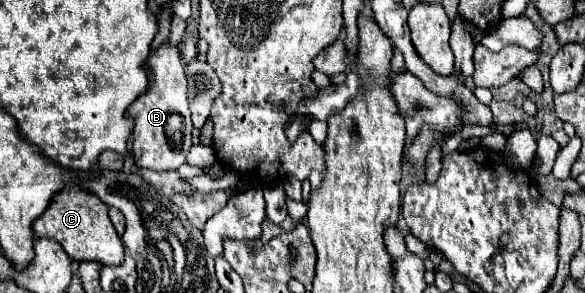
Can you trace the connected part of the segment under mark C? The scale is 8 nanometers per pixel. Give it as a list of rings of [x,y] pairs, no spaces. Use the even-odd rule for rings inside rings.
[[[67,183],[59,193],[55,193],[49,207],[31,227],[37,237],[59,241],[73,261],[99,261],[103,265],[119,265],[123,261],[123,243],[107,215],[107,205],[97,195],[79,189],[75,183]]]

